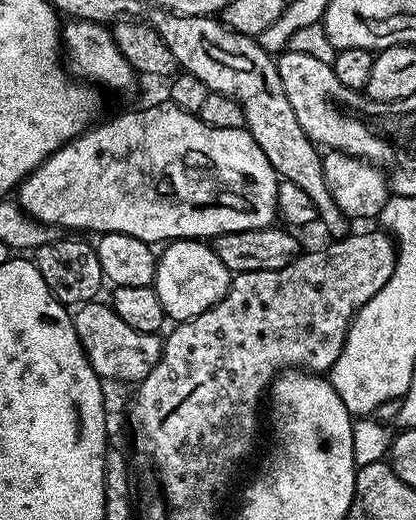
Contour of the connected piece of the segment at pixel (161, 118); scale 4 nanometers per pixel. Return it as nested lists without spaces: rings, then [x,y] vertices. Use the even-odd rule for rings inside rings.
[[[163,100],[156,106],[147,106],[144,110],[131,110],[128,114],[119,114],[108,122],[94,125],[76,136],[72,142],[64,144],[60,150],[53,152],[17,187],[17,201],[21,209],[31,218],[43,222],[46,226],[62,228],[67,232],[87,232],[92,230],[95,236],[121,232],[125,236],[137,236],[137,240],[145,240],[152,244],[163,244],[168,240],[193,238],[196,240],[214,240],[218,234],[229,232],[245,232],[246,230],[260,230],[266,226],[276,225],[279,213],[279,183],[278,172],[269,164],[265,152],[257,145],[257,140],[245,128],[213,128],[202,122],[198,114],[190,114],[170,100]]]

